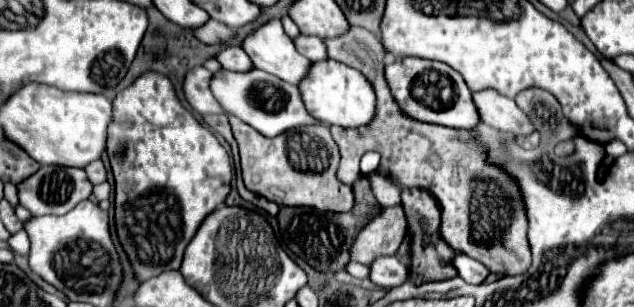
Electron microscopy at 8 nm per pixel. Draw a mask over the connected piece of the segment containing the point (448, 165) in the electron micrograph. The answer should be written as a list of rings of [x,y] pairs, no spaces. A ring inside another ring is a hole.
[[[351,26],[347,34],[341,34],[341,38],[329,38],[323,42],[327,46],[327,56],[361,70],[361,74],[371,84],[375,84],[375,96],[377,96],[377,112],[367,126],[331,128],[331,136],[341,152],[337,176],[343,184],[353,182],[355,174],[351,174],[351,170],[359,168],[357,166],[359,158],[367,150],[375,150],[381,155],[379,170],[369,174],[369,180],[373,194],[377,196],[377,202],[385,208],[379,212],[379,216],[371,218],[371,222],[367,222],[367,226],[363,226],[363,230],[357,234],[351,248],[351,260],[361,264],[371,264],[377,256],[395,256],[398,250],[400,260],[409,264],[411,237],[407,233],[405,235],[407,220],[403,218],[399,186],[419,186],[429,190],[439,202],[441,208],[439,234],[445,242],[451,244],[455,252],[463,252],[469,258],[479,260],[491,272],[501,272],[507,276],[525,272],[531,264],[531,250],[527,242],[525,206],[515,180],[509,178],[503,170],[493,168],[491,164],[485,162],[485,152],[473,144],[471,132],[415,122],[399,110],[385,82],[383,74],[385,50],[375,34],[359,26]],[[475,188],[477,188],[477,216],[473,214],[471,218],[471,198]],[[497,238],[503,248],[499,248],[497,252],[489,252]]]

